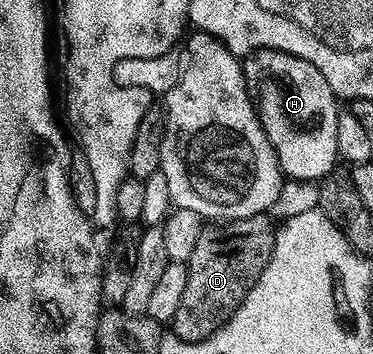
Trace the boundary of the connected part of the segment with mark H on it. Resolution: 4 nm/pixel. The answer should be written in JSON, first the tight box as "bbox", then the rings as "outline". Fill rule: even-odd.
{"bbox":[242,49,342,182],"outline":[[[257,49],[243,58],[242,64],[248,93],[252,96],[256,114],[266,131],[266,139],[270,139],[274,147],[281,174],[294,181],[323,182],[333,172],[331,169],[335,167],[336,161],[341,160],[338,151],[338,115],[342,109],[336,106],[338,98],[330,83],[326,83],[326,75],[322,75],[314,63],[306,63],[306,59],[298,59],[277,49]]]}

